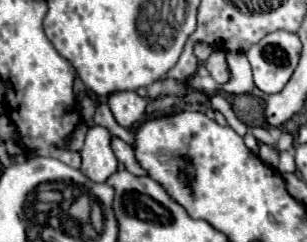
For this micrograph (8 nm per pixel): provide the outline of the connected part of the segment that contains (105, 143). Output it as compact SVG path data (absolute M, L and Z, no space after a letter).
M95 125L87 131L81 159L81 173L95 183L105 183L107 177L117 171L117 157L111 149L109 129Z

